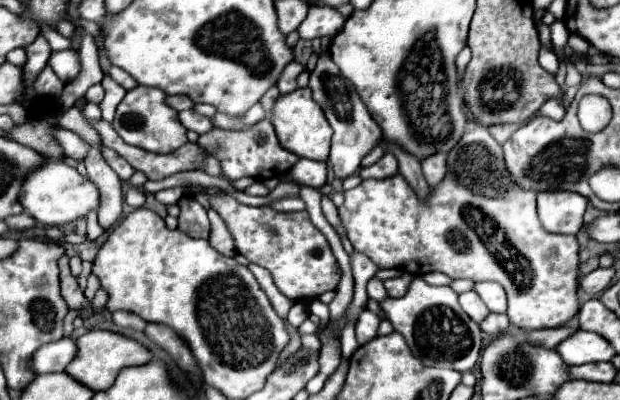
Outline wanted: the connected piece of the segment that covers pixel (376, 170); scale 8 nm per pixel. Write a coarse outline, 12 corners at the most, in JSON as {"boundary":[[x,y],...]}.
{"boundary":[[390,151],[374,165],[360,169],[362,179],[386,179],[398,173]]}

